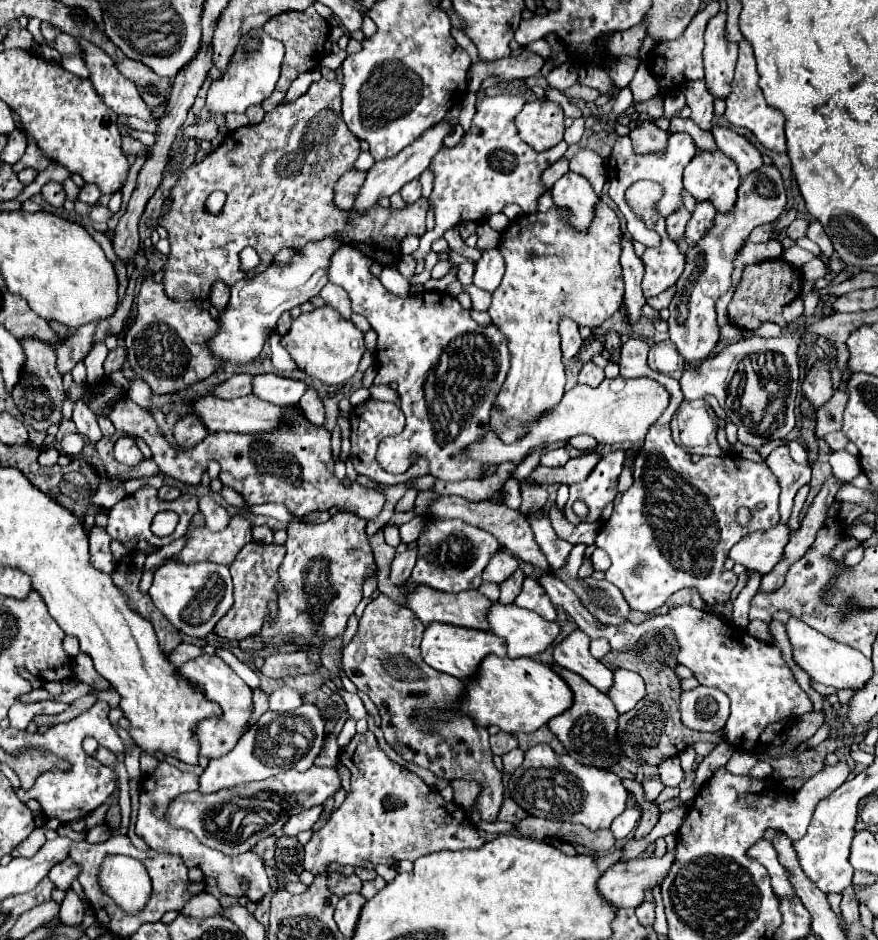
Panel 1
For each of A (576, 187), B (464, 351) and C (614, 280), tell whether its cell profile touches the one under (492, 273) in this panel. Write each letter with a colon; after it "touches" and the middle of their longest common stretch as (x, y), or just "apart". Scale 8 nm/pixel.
A: apart
B: apart
C: touches (504, 270)

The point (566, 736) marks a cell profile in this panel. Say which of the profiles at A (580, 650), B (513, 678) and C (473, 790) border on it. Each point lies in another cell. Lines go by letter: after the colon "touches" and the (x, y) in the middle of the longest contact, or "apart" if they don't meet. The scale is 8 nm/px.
A: touches (582, 677)
B: touches (569, 688)
C: apart

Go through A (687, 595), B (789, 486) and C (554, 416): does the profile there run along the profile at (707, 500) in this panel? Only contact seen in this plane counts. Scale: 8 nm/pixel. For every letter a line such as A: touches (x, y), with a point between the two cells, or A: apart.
A: touches (691, 588)
B: touches (779, 488)
C: touches (663, 386)

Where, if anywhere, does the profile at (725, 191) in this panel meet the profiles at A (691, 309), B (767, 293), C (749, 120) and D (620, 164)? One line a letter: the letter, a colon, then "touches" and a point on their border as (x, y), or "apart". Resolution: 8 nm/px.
A: touches (735, 201)
B: apart
C: apart
D: touches (685, 167)

